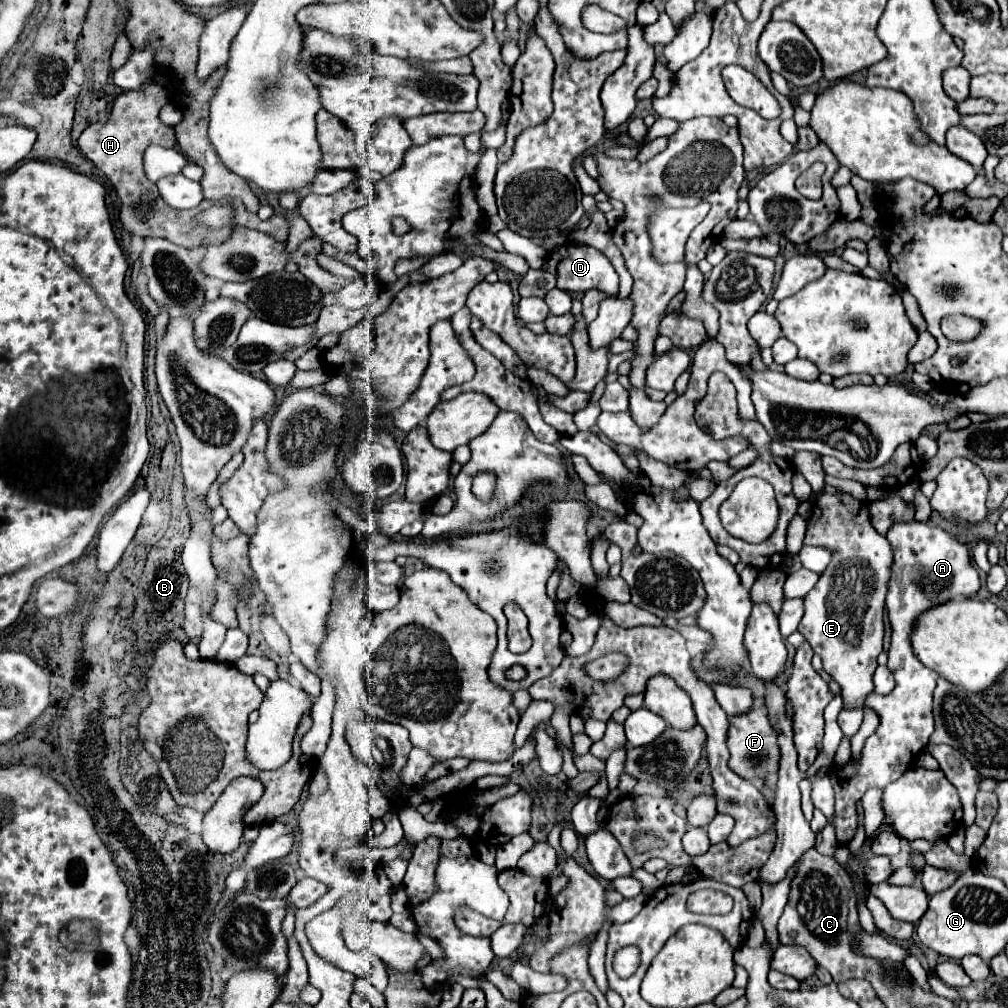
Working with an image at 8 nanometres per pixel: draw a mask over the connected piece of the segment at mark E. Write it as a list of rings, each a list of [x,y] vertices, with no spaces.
[[[835,491],[835,493],[823,493],[819,497],[819,501],[815,501],[813,509],[811,509],[811,517],[807,519],[807,535],[805,535],[805,545],[817,545],[817,547],[825,547],[833,553],[827,569],[821,573],[817,585],[805,595],[805,615],[799,623],[799,633],[811,643],[813,651],[821,655],[823,659],[823,669],[841,685],[841,697],[843,697],[843,703],[845,703],[845,709],[853,709],[853,707],[859,707],[863,705],[863,699],[873,691],[873,673],[877,669],[877,657],[879,653],[883,651],[883,611],[885,611],[885,595],[887,595],[887,579],[891,579],[891,545],[887,543],[887,537],[879,535],[873,527],[871,527],[871,517],[869,517],[869,511],[867,511],[867,503],[861,501],[861,499],[855,499],[851,493],[843,493],[843,491]]]

